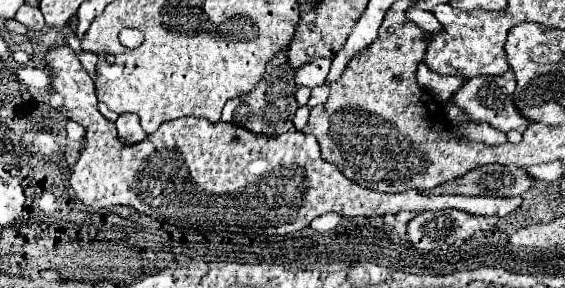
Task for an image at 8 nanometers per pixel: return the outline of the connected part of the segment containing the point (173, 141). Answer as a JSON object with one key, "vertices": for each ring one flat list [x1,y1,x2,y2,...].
{"vertices":[[55,47,51,51,47,51,45,55,45,61,47,61,47,67,51,67,51,89,57,91,61,97,63,97,63,109,67,113,67,119,79,123,85,127,85,145,83,145,83,151,79,155,79,161,75,163,73,171,71,171,71,189,77,197,77,201,85,203,87,207,91,207,93,211,101,211,101,209,109,209,113,205,127,205,127,207,133,207,137,209,139,213,143,213,145,217,153,219,153,221,163,221,159,225,175,225,175,229,187,229,187,235,191,237,191,245,193,245,193,263,199,263,199,261,247,261,247,263,285,263,285,261,299,261,299,263,317,263,317,261,349,261,349,263,355,263,355,261,375,261,375,255,377,255,377,249,381,249,381,243,353,243,353,241,341,241,341,243,329,243,331,237,327,235,321,235,321,233,315,233,309,229,309,223,319,217,319,215,325,215,325,211,337,211,337,215,343,215,343,217,355,217,355,215,361,215,365,217,372,217,375,214,383,216,386,214,395,215,397,211,439,211,439,209,459,209,459,211,467,211,467,213,473,213,473,215,479,216,495,216,505,217,509,215,513,209,517,209,521,205,521,197,463,197,463,195,427,195,423,197,419,191,407,191,407,193,395,193,395,195,385,195,385,193,379,193,379,191,371,191,371,189,363,189,359,187,357,183,349,181,335,165,327,163,321,159,321,153,319,153,319,145,315,141,315,137,311,135,305,135,301,131,287,131,279,137,263,137,263,135,255,135,255,133,247,133,247,129,243,127,237,127,237,125,225,125,225,123,217,123,217,125,211,125,207,121,197,121,197,117,181,117,181,119,175,119,175,121,165,121,163,125,159,125,159,133,149,133,141,143,137,145,131,145,131,147,125,147,119,143,119,137,117,137,117,131,115,131,115,123,107,121,99,109,97,109,97,101,95,101,95,85,93,85,93,79,89,77,89,73,83,69,81,61,77,59,75,51,71,47]]}

